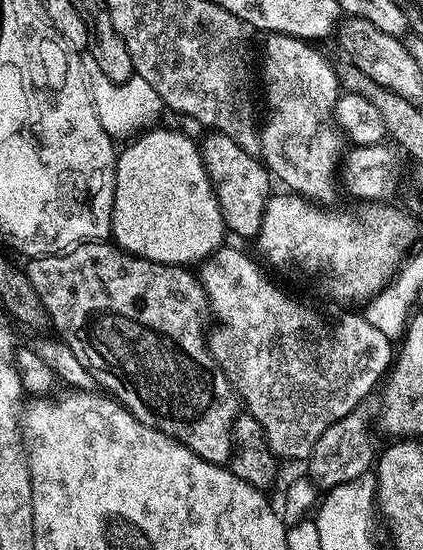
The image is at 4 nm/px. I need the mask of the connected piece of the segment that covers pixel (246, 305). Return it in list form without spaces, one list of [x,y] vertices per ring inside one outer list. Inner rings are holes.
[[[225,244],[219,249],[209,254],[203,259],[201,270],[198,270],[200,283],[204,285],[204,294],[208,298],[208,305],[211,313],[216,313],[216,318],[224,326],[211,327],[210,333],[207,335],[208,351],[212,353],[212,358],[216,363],[224,369],[224,375],[228,378],[229,384],[236,391],[239,401],[242,403],[243,409],[254,416],[254,420],[258,420],[258,424],[262,424],[262,432],[266,436],[268,446],[272,449],[272,453],[277,459],[284,458],[300,458],[307,459],[309,452],[314,448],[314,444],[318,444],[318,436],[322,436],[322,432],[326,432],[326,428],[330,428],[330,424],[334,424],[338,420],[342,420],[342,416],[346,416],[351,410],[357,409],[361,405],[360,402],[378,383],[388,374],[390,367],[394,361],[394,342],[393,339],[387,338],[374,326],[370,324],[370,320],[364,318],[363,313],[344,314],[340,318],[340,322],[327,322],[322,315],[316,310],[307,310],[300,302],[295,302],[288,294],[283,294],[242,251],[236,246]]]

